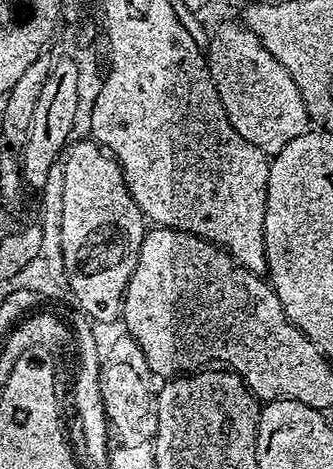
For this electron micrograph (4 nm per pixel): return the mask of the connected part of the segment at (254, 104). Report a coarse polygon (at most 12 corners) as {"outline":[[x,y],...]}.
{"outline":[[243,23],[210,67],[234,130],[274,157],[309,131],[294,78]]}

